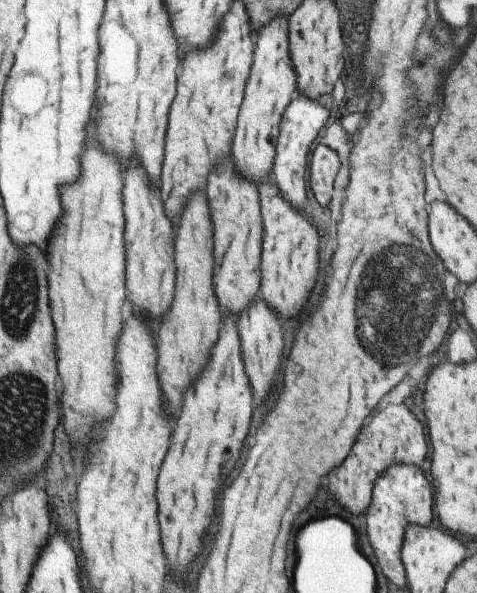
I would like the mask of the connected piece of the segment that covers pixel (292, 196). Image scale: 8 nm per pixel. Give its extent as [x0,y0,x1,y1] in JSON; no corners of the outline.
[270,94,327,212]

